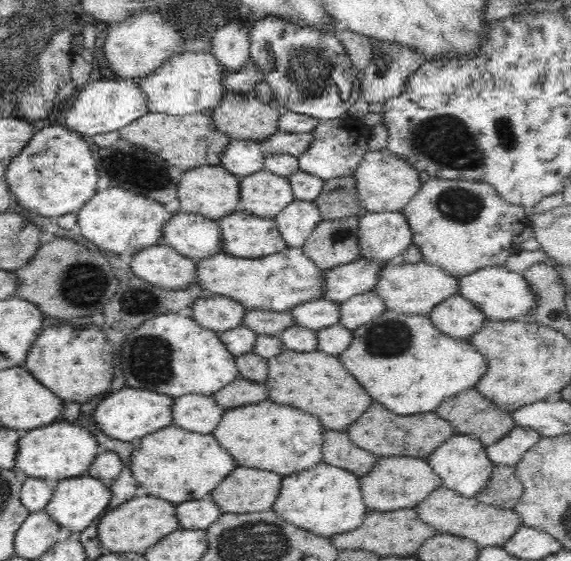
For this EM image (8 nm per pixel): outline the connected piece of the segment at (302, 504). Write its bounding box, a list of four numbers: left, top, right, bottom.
[273,462,368,538]

